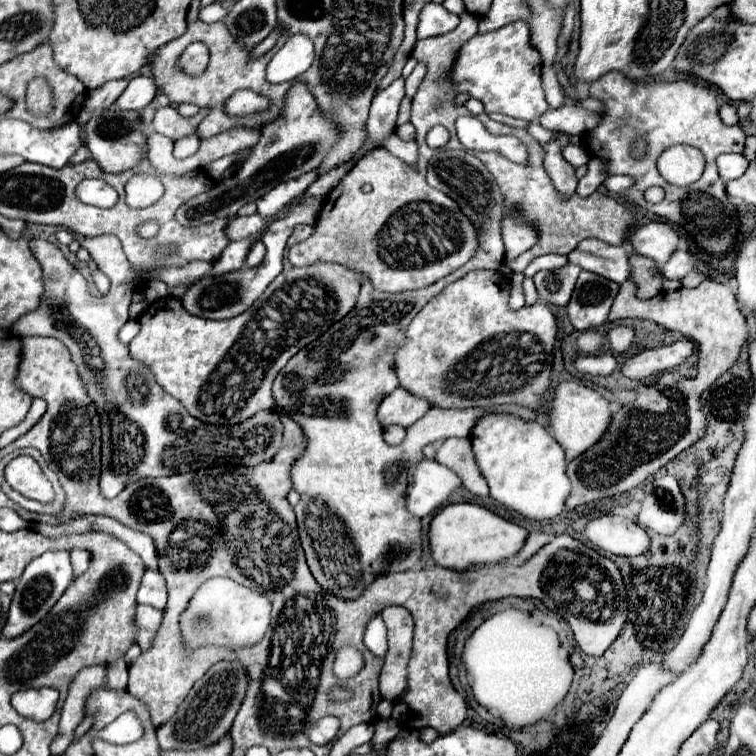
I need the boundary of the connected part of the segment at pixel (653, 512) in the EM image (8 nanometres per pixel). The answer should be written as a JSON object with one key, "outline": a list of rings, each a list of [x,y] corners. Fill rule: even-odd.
{"outline":[[[662,476],[662,478],[654,478],[650,480],[650,484],[644,488],[646,498],[642,502],[642,510],[640,510],[640,518],[638,522],[644,528],[650,528],[658,534],[674,534],[686,520],[686,502],[682,496],[682,490],[678,486],[678,480],[674,476]]]}

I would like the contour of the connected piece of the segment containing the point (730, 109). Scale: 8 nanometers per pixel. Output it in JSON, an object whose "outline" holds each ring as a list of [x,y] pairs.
{"outline":[[[724,104],[720,108],[720,118],[726,124],[737,124],[739,122],[738,114],[736,114],[736,104]]]}

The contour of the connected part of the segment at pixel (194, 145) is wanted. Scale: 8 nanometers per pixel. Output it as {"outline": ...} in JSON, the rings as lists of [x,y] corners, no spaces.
{"outline":[[[188,136],[188,138],[180,140],[180,142],[176,142],[174,144],[174,158],[184,160],[186,156],[190,156],[190,154],[194,154],[198,150],[198,144],[200,144],[198,136]]]}

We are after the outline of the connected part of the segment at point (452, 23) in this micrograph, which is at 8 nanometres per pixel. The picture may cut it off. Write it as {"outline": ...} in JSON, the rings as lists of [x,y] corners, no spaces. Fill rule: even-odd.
{"outline":[[[426,4],[420,14],[418,24],[418,38],[430,38],[430,36],[442,36],[450,30],[454,30],[460,22],[460,16],[448,12],[442,4]]]}

